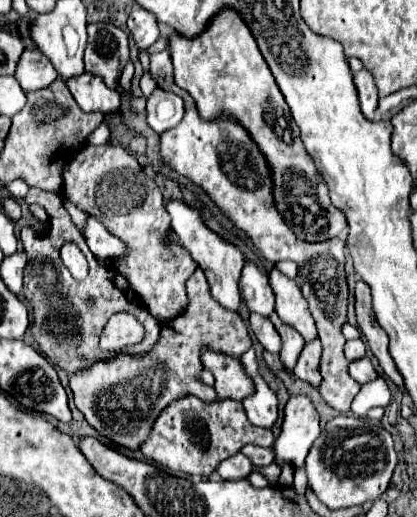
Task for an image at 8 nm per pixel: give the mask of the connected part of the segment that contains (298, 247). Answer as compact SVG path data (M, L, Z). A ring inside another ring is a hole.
M161 51L151 55L151 75L159 83L161 89L177 93L185 105L187 113L183 121L167 129L159 135L159 155L161 163L175 171L177 175L189 179L191 183L199 185L211 201L219 207L219 211L237 227L241 229L253 245L261 251L261 255L277 263L281 259L291 259L299 265L297 285L303 291L303 297L309 303L309 311L317 323L319 339L323 343L321 355L321 375L323 383L319 387L321 397L337 409L339 413L347 413L351 409L353 397L359 393L359 383L353 381L347 373L349 361L343 355L345 337L341 335L341 325L347 319L347 281L345 281L345 243L337 237L327 243L307 243L295 237L295 233L285 223L285 217L277 213L273 205L273 173L269 171L269 163L265 155L257 149L257 143L239 121L203 121L197 113L193 97L179 89L171 77L171 59L169 51Z

